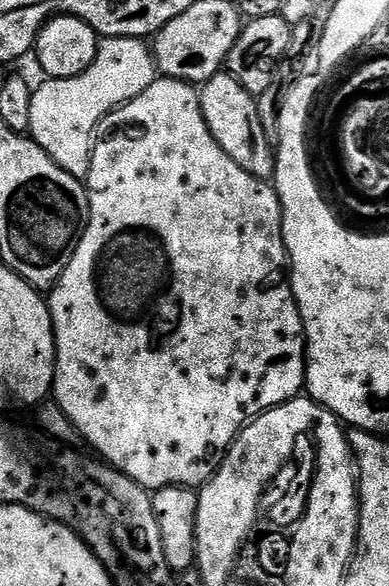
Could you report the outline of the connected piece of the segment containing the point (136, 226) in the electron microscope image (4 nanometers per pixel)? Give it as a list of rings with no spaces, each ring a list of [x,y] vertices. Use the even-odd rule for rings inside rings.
[[[164,76],[158,77],[145,89],[142,94],[135,96],[126,102],[125,105],[117,107],[116,110],[105,117],[97,125],[97,132],[93,140],[93,155],[89,165],[89,177],[87,179],[87,193],[89,196],[89,212],[87,215],[87,225],[81,231],[81,239],[75,248],[75,256],[71,256],[71,264],[63,272],[63,276],[52,287],[48,295],[49,311],[53,317],[53,335],[55,336],[55,348],[57,349],[57,359],[55,360],[55,376],[53,377],[52,401],[67,412],[71,424],[81,433],[81,442],[89,445],[90,451],[98,450],[100,457],[114,470],[123,472],[131,480],[144,486],[146,490],[152,492],[162,490],[168,486],[192,486],[200,488],[212,478],[213,473],[221,466],[221,461],[225,459],[225,451],[233,445],[237,435],[249,425],[253,419],[259,417],[265,411],[275,408],[284,402],[290,402],[293,398],[302,393],[305,384],[305,324],[301,321],[301,313],[297,307],[297,302],[293,299],[292,285],[287,281],[287,267],[289,264],[289,252],[285,249],[285,241],[281,233],[281,201],[276,189],[266,179],[251,176],[251,172],[243,172],[223,148],[211,136],[211,128],[207,128],[207,120],[203,116],[201,107],[201,95],[196,85],[180,82],[174,78]]]

